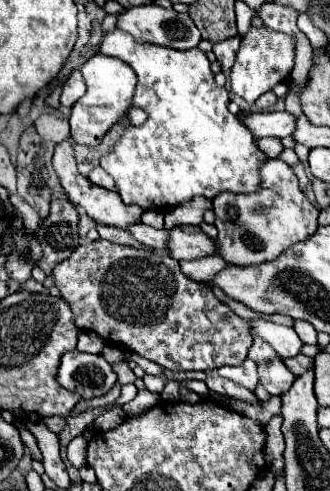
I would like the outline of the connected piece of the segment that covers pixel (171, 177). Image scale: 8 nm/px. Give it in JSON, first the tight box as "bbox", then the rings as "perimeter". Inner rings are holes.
{"bbox":[99,28,269,210],"perimeter":[[[115,28],[103,36],[99,52],[105,56],[119,58],[127,62],[139,82],[133,98],[135,108],[143,108],[149,118],[141,126],[131,126],[123,138],[115,144],[109,156],[101,158],[101,168],[113,174],[117,182],[117,192],[125,204],[143,206],[143,210],[159,210],[159,208],[175,208],[193,196],[215,198],[219,192],[257,192],[261,188],[261,166],[269,160],[269,156],[257,146],[255,136],[239,122],[235,114],[227,110],[229,94],[225,88],[219,88],[213,80],[213,72],[209,68],[209,60],[205,52],[199,48],[191,50],[173,50],[157,44],[139,42],[131,34]]]}

